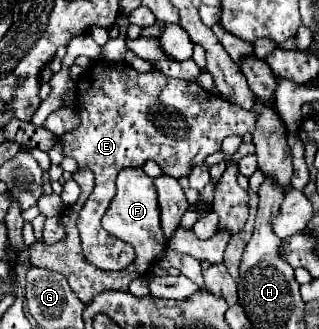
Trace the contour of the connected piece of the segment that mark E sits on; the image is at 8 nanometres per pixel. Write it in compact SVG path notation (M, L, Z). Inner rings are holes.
M96 60L80 74L76 82L76 104L78 104L80 124L72 132L64 134L60 138L60 144L62 144L64 156L72 156L80 168L88 168L96 176L96 188L86 200L84 208L80 210L78 230L80 230L80 240L82 240L82 250L86 260L102 270L124 270L136 258L134 248L130 244L108 234L100 224L100 218L108 210L108 204L112 202L112 196L116 192L114 182L120 168L144 166L146 160L154 160L162 168L162 172L168 176L174 176L174 178L188 176L196 164L204 162L210 154L220 150L222 140L226 136L234 136L234 134L244 136L246 132L252 132L254 120L256 120L256 114L228 102L226 98L220 98L208 90L202 90L196 82L168 78L162 72L140 74L126 62L108 62L108 60Z

